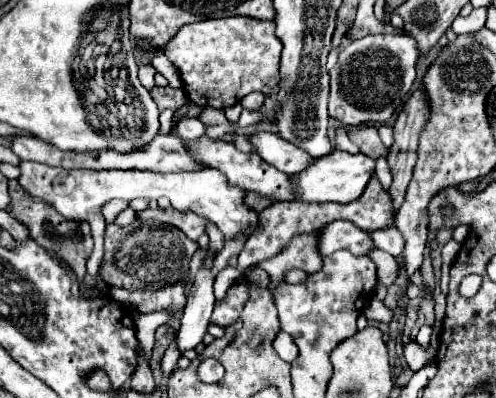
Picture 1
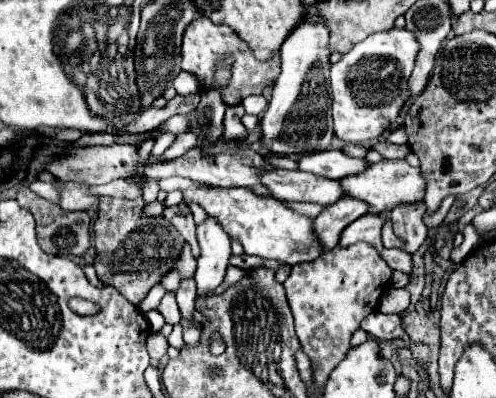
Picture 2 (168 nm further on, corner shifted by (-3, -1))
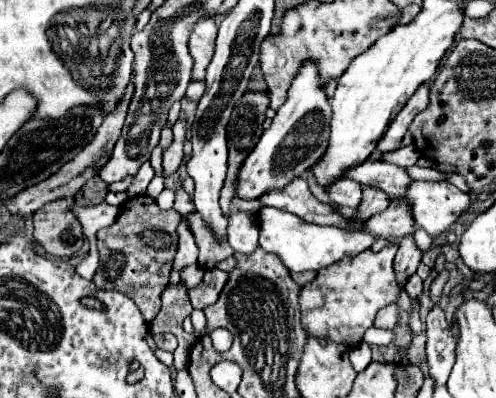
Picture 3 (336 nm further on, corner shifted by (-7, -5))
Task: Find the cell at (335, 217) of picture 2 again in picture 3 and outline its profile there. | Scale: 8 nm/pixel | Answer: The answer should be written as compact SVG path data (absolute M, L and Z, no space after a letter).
M364 187L364 199L358 207L358 217L354 219L354 223L364 223L366 219L374 217L376 213L382 213L386 207L390 205L390 197L380 191L378 187Z

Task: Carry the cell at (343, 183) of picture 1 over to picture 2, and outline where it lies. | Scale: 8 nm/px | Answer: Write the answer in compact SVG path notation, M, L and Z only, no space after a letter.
M382 159L378 163L370 163L360 175L348 175L340 179L340 185L344 185L344 197L360 199L372 205L374 213L392 209L400 203L414 203L424 197L424 179L420 177L420 171L410 167L404 159Z

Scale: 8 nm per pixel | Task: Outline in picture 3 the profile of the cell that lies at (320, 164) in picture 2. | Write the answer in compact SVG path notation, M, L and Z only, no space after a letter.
M364 161L362 165L354 167L352 171L346 173L346 177L358 181L360 185L374 185L380 187L382 191L386 191L390 197L398 197L404 195L404 187L408 187L408 183L412 183L412 177L406 173L404 167L398 165L390 165L384 161Z

